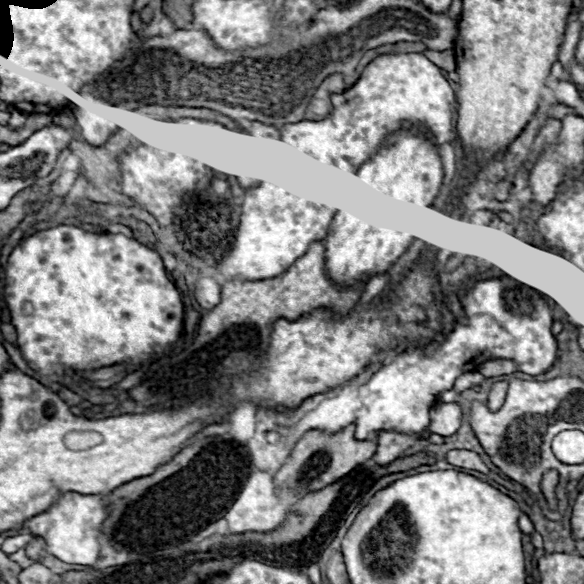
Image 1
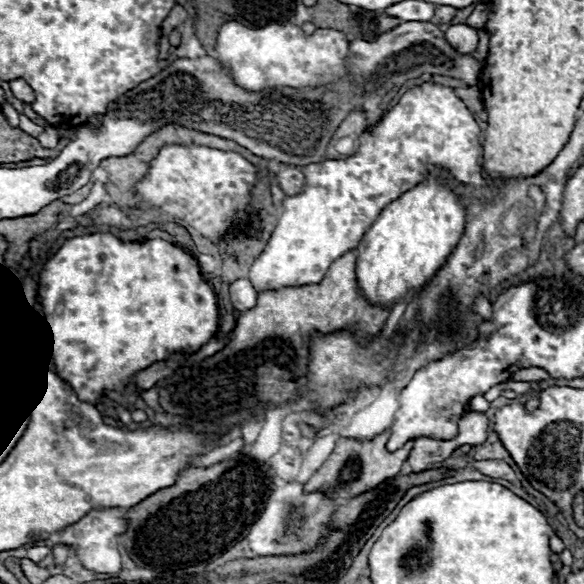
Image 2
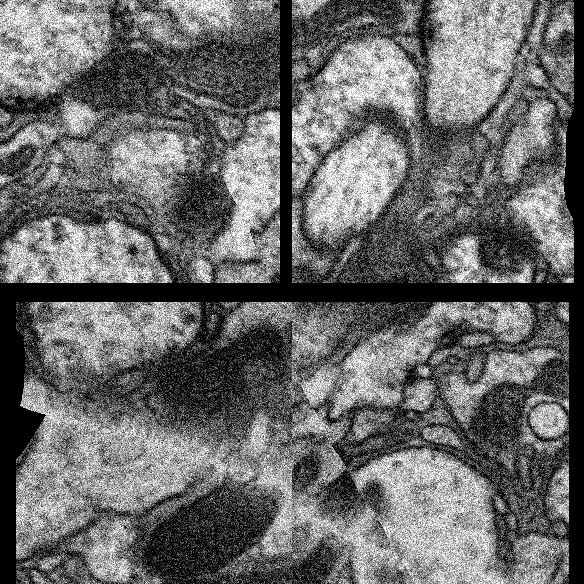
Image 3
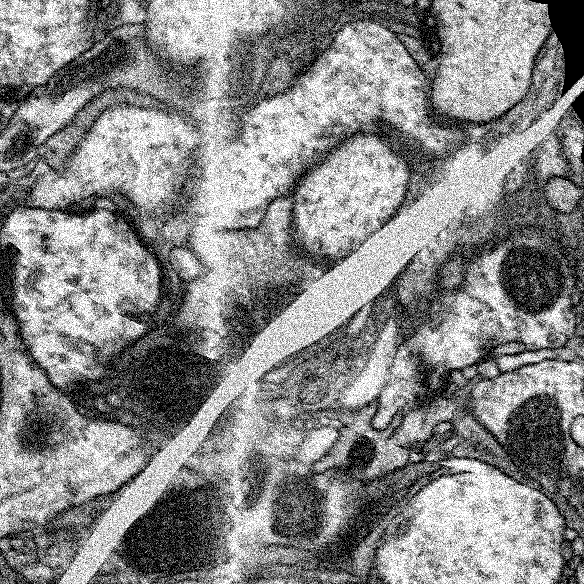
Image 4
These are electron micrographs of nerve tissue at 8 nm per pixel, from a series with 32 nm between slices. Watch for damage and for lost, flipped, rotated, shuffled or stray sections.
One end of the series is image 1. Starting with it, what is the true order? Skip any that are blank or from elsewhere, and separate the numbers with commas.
1, 3, 2, 4

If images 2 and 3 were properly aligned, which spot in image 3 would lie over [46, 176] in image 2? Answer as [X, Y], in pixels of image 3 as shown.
[1, 159]

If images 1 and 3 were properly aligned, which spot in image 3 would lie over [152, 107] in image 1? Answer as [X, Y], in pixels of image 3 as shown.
[133, 115]

